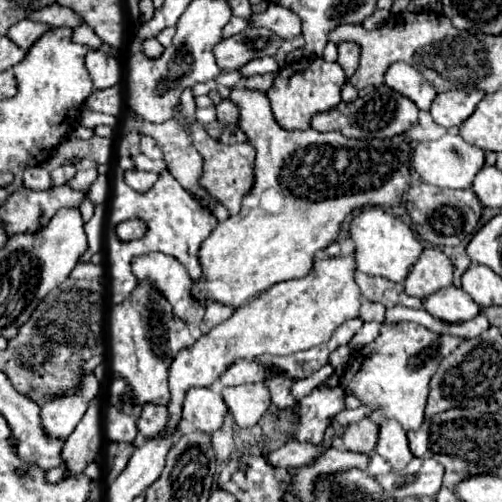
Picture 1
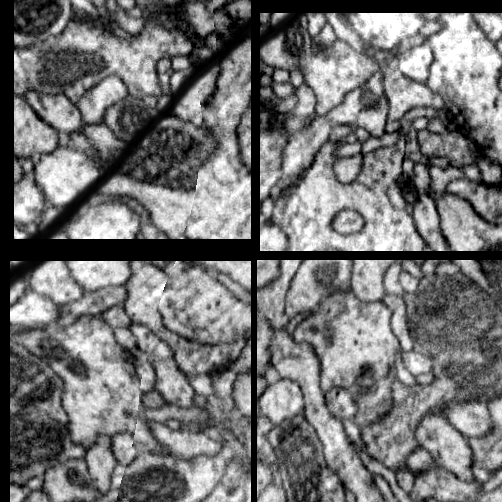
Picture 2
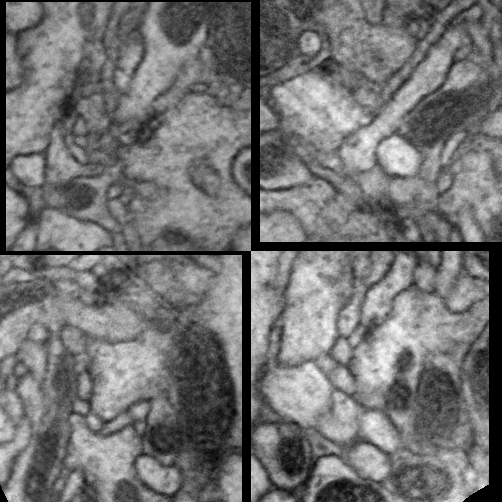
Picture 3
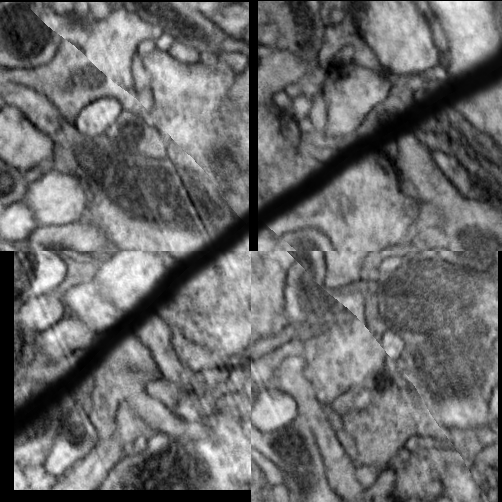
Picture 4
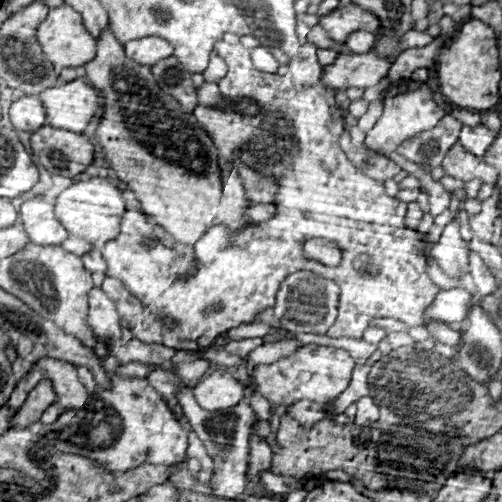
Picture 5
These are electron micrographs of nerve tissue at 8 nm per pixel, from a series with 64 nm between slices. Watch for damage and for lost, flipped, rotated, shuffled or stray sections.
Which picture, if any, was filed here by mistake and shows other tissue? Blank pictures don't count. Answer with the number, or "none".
none

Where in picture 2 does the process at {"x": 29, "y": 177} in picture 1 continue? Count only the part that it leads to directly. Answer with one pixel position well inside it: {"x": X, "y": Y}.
{"x": 492, "y": 172}

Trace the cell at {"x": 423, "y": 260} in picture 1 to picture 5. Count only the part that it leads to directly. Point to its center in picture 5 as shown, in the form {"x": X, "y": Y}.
{"x": 37, "y": 220}

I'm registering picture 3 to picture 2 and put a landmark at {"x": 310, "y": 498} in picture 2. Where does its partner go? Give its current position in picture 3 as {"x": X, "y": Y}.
{"x": 476, "y": 91}

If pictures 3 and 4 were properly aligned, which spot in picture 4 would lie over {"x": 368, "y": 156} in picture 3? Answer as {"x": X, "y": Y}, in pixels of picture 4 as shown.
{"x": 286, "y": 384}

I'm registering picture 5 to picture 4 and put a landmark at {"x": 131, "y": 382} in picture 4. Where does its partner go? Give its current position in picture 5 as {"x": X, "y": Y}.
{"x": 66, "y": 360}

